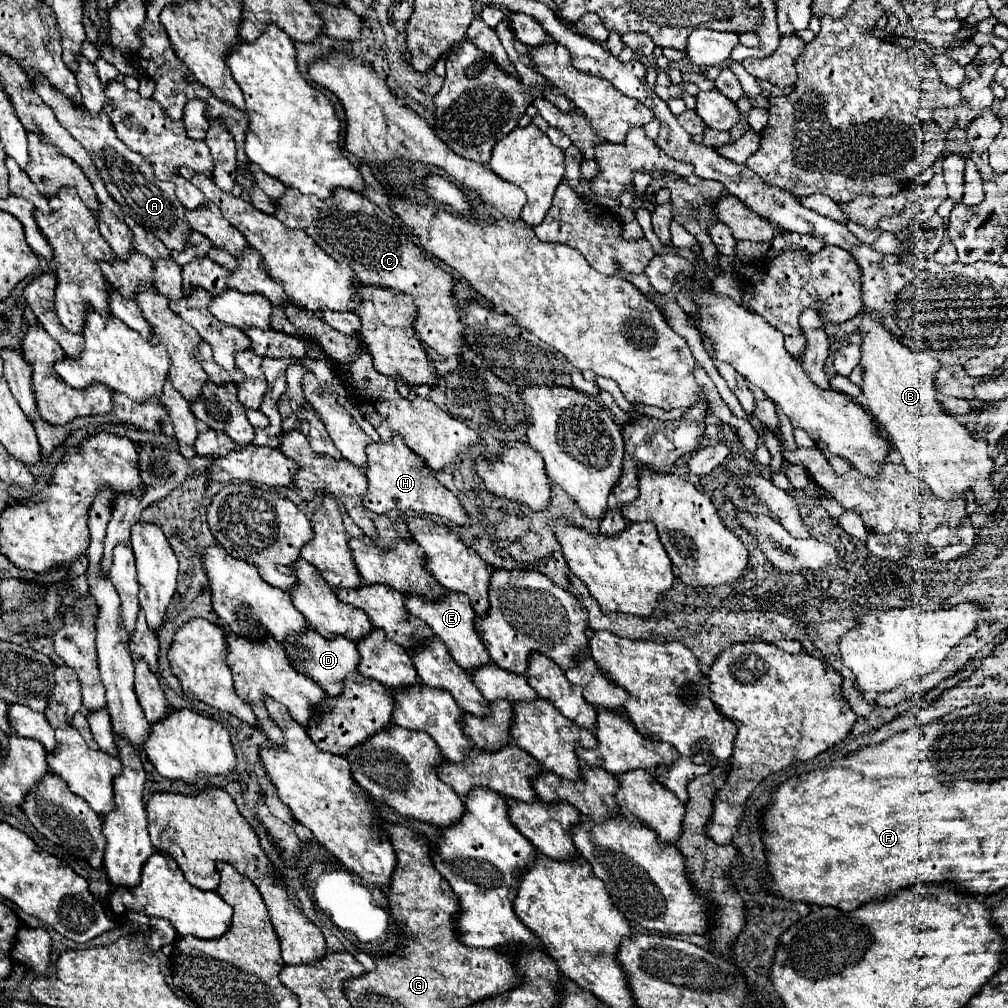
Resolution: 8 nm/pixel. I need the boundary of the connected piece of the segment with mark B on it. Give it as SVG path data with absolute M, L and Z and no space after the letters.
M863 312L859 334L863 336L861 366L865 368L865 374L861 388L866 406L887 434L891 434L893 446L899 450L909 472L923 480L933 494L943 500L965 496L969 488L975 492L977 504L991 500L995 490L991 478L993 462L985 452L985 440L975 440L971 430L955 422L955 416L945 414L933 398L937 394L933 372L939 370L939 362L897 344L897 340L881 328L875 312Z

